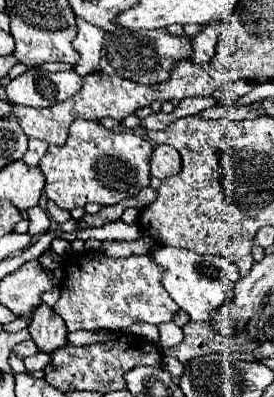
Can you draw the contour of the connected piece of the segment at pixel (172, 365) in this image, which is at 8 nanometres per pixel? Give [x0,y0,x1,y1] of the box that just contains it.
[163,357,184,377]

